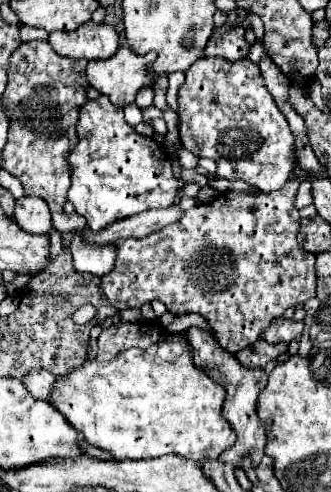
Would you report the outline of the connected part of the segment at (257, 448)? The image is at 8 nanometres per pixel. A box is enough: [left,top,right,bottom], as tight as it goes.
[185,327,267,469]

